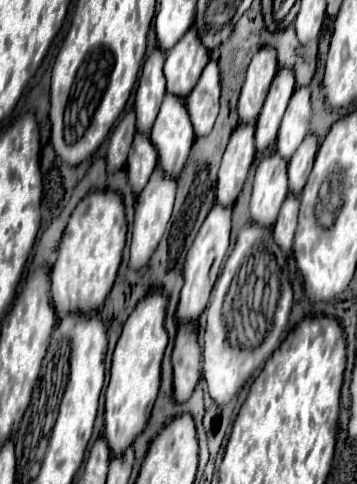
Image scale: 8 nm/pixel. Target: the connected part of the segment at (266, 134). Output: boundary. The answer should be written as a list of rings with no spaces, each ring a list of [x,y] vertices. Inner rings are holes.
[[[279,69],[271,83],[271,91],[265,99],[263,111],[257,119],[257,131],[255,131],[255,143],[257,151],[263,153],[271,143],[277,139],[277,131],[283,119],[283,113],[289,105],[289,99],[295,91],[295,75],[293,69]]]

